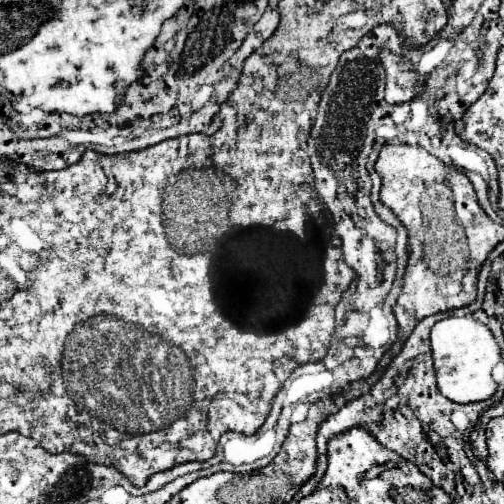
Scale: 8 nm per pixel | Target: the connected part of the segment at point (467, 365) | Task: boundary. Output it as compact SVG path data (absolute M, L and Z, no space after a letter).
M471 315L447 317L433 325L429 339L441 395L453 403L477 403L489 399L495 393L497 383L491 377L491 369L501 361L501 351L491 331L483 327L483 323L475 321Z

